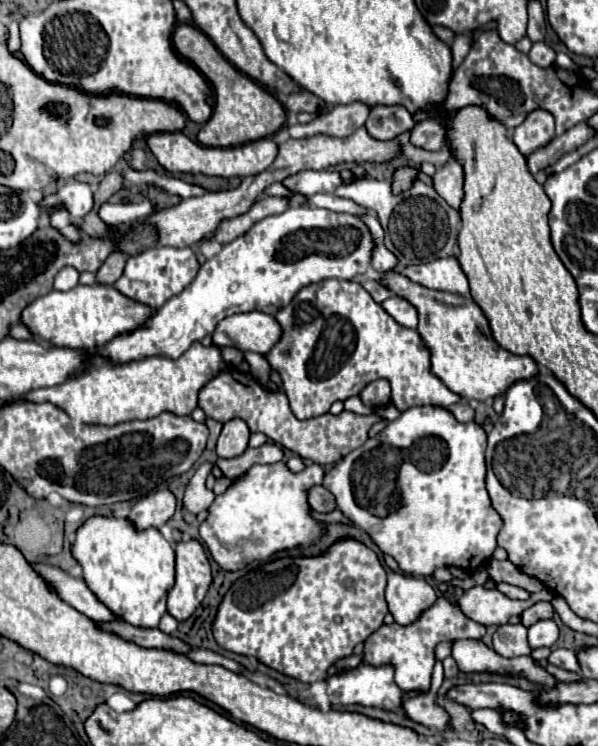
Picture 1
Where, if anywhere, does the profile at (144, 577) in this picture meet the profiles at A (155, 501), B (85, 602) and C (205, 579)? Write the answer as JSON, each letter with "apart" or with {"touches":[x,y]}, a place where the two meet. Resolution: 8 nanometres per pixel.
{"A":{"touches":[141,529]},"B":{"touches":[99,599]},"C":{"touches":[174,577]}}

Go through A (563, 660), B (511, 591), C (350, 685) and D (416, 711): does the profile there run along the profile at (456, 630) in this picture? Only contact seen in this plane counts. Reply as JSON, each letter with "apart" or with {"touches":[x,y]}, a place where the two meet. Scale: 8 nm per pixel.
{"A":"apart","B":"apart","C":{"touches":[392,670]},"D":{"touches":[430,677]}}

